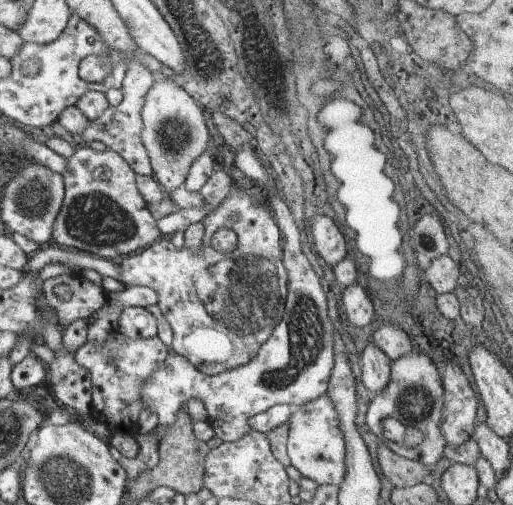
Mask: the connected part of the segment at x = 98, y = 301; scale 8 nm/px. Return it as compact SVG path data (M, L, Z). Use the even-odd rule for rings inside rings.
M72 273L47 279L42 283L42 290L49 306L57 310L59 335L63 334L67 326L78 318L89 320L107 303L107 293L102 286L97 286L84 277L76 278ZM61 284L67 285L72 292L69 301L58 298L53 292L53 288Z

